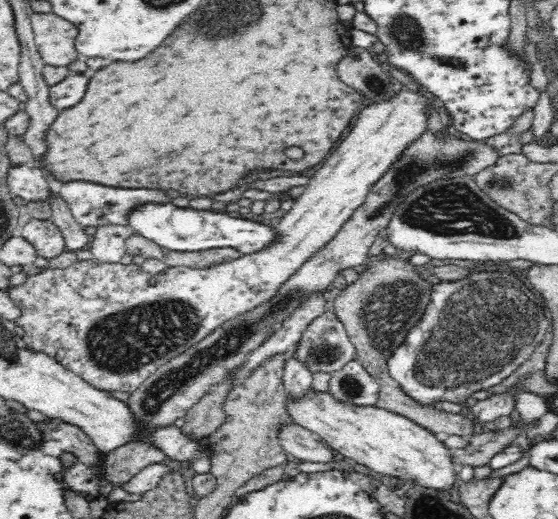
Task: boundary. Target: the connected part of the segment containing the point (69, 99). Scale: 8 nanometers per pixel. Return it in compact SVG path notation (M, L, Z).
M72 72L64 81L49 86L49 100L52 107L63 110L76 105L84 97L89 79L90 73Z

